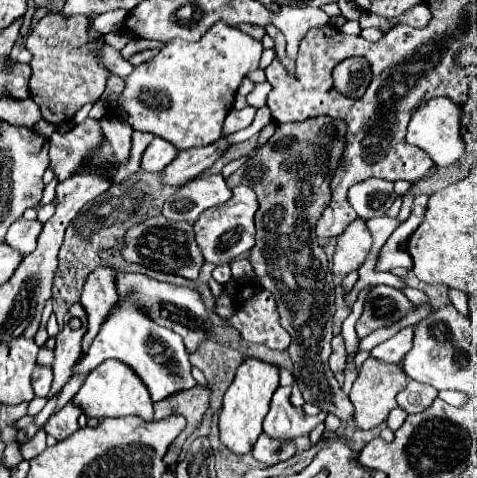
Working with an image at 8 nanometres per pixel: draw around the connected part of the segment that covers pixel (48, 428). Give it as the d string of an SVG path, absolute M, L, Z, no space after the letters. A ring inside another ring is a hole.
M69 401L61 411L53 413L47 423L45 423L45 433L53 435L57 441L63 441L65 437L69 437L75 429L79 429L79 415L81 415L81 407L75 401Z

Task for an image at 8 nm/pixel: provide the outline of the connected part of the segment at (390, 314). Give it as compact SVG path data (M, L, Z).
M377 285L371 289L371 293L365 301L365 311L355 325L357 337L365 339L367 335L371 335L373 331L377 331L381 327L391 327L393 323L403 319L403 315L407 315L407 311L413 311L413 309L415 309L415 303L411 303L403 295L401 289Z

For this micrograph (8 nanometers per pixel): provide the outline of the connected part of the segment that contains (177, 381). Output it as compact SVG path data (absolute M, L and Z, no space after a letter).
M133 293L111 309L111 315L107 315L107 319L105 319L101 331L97 333L97 337L93 339L87 355L83 355L83 359L79 359L75 363L73 375L89 375L105 359L119 359L119 361L131 365L135 369L135 373L143 379L143 383L149 387L153 401L159 401L181 389L191 389L195 385L195 379L191 377L189 355L187 355L179 335L175 335L167 327L157 325L143 309L139 309L135 305Z

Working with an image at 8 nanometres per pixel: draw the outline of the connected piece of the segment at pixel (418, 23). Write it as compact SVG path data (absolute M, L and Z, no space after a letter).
M421 3L421 5L405 11L403 15L399 15L399 17L395 17L391 21L393 23L407 23L411 27L419 27L421 29L421 27L427 27L427 23L431 21L431 11L429 11L429 7L425 3Z

